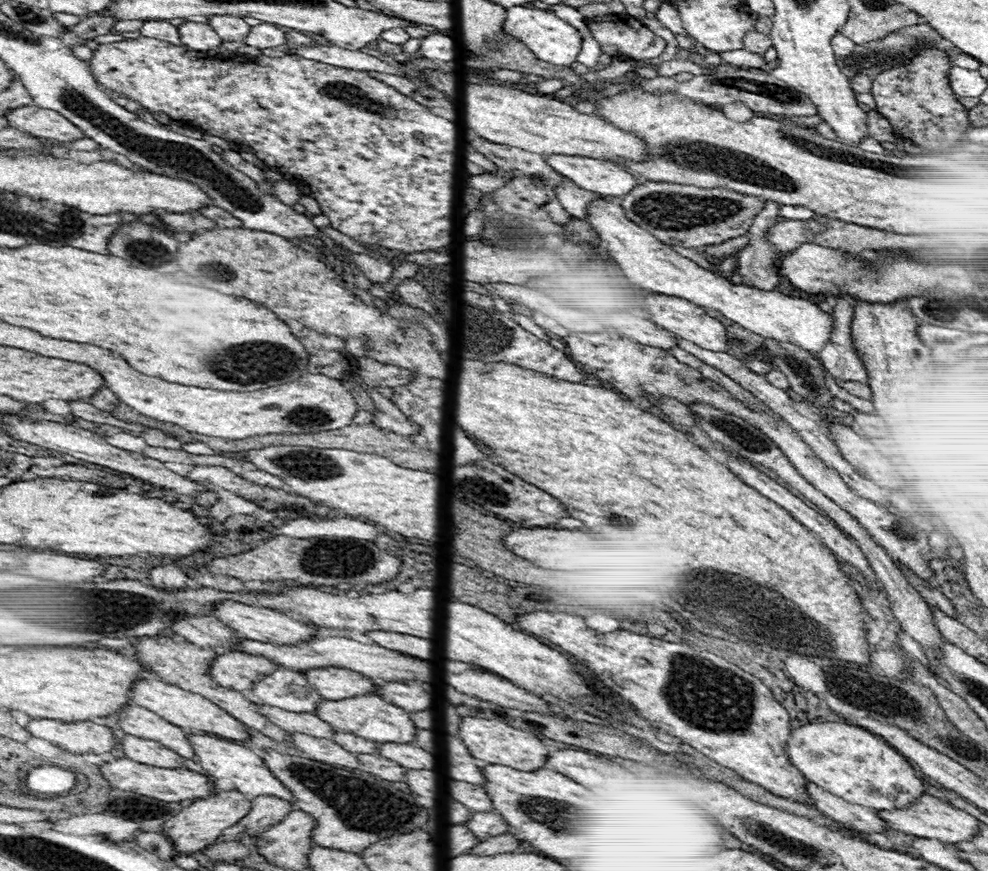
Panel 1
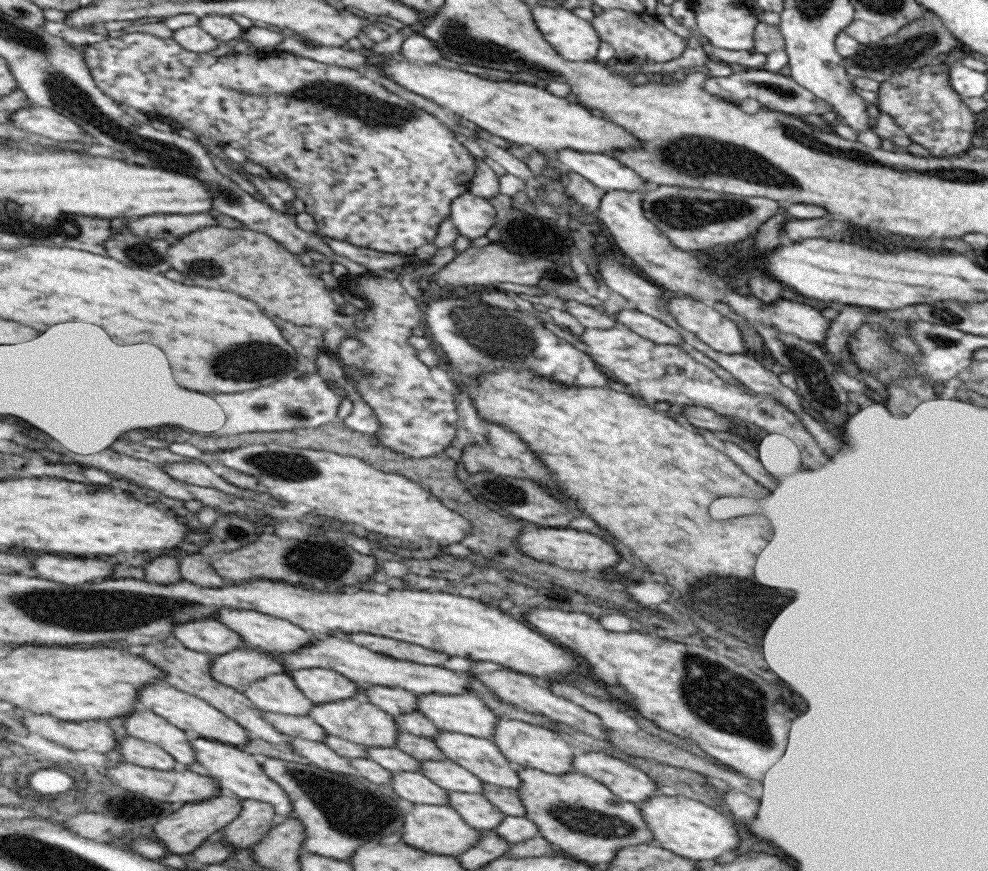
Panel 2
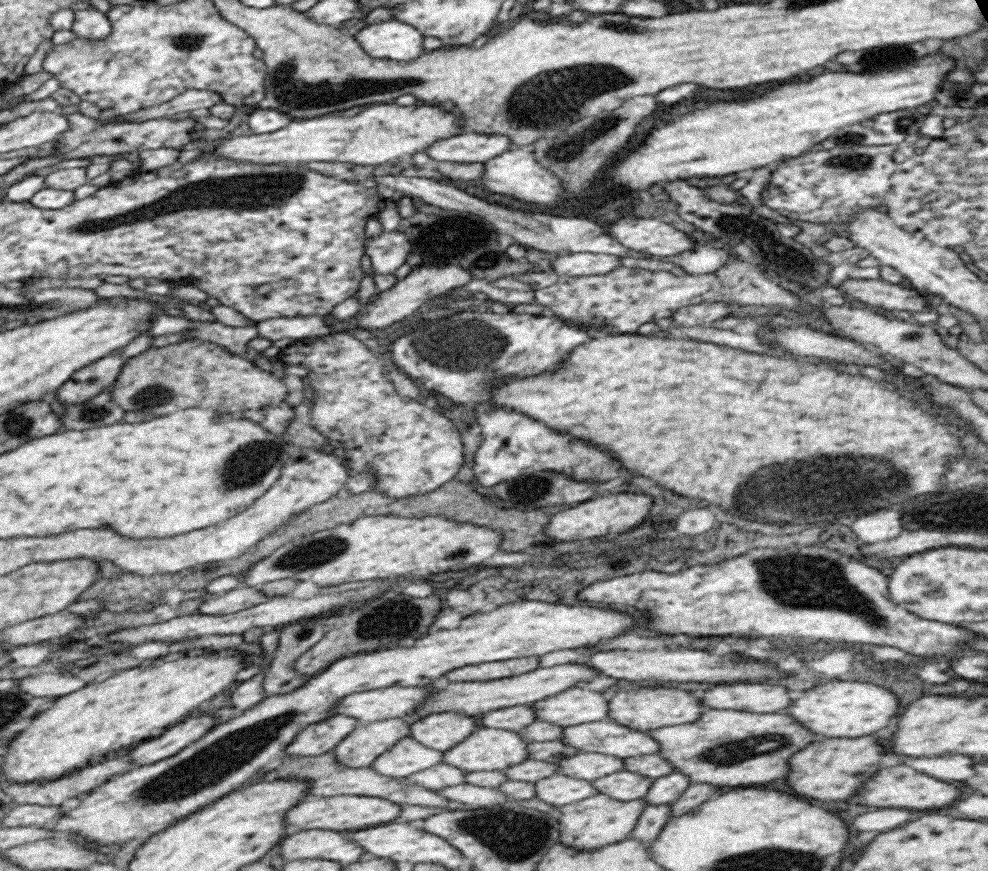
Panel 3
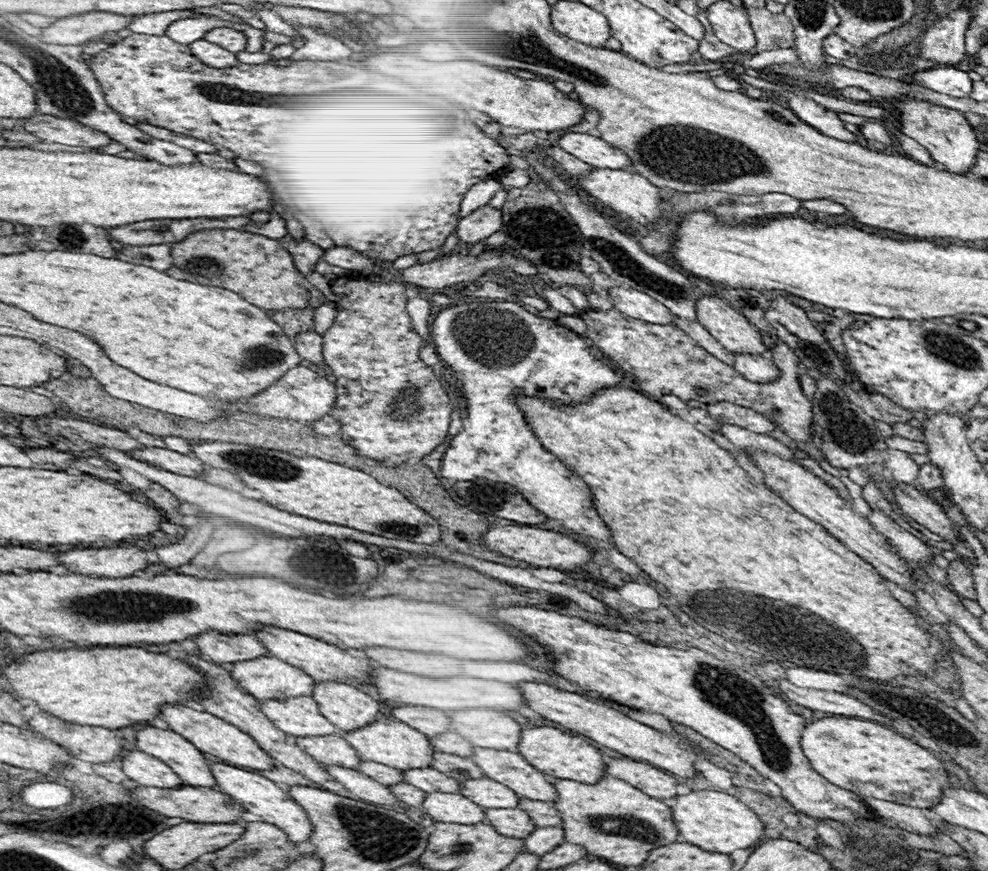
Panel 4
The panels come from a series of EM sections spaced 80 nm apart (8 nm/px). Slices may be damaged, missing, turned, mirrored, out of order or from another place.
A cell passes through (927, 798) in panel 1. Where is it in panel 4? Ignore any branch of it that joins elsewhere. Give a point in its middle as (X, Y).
(971, 810)

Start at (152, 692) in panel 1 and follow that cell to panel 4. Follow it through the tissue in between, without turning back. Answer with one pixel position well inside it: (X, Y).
(224, 742)

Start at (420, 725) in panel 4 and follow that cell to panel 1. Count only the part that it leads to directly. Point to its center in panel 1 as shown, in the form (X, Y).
(414, 695)

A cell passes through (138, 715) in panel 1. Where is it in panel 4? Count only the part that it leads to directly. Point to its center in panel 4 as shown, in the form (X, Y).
(186, 758)

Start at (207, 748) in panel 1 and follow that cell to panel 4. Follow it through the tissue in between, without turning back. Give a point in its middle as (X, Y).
(261, 796)

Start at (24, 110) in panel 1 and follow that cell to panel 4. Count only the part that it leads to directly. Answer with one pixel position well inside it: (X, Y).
(56, 130)

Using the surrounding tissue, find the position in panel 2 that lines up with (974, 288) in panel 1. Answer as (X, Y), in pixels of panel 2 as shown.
(977, 288)

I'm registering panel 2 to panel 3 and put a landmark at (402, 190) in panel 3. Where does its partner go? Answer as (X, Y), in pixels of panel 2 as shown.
(513, 172)

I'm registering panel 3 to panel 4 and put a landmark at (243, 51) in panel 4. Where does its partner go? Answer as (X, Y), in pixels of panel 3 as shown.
(82, 186)

